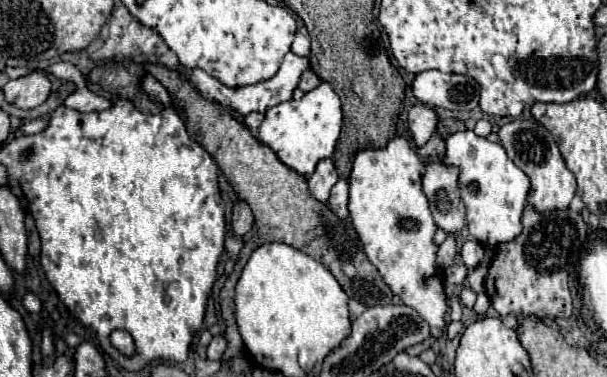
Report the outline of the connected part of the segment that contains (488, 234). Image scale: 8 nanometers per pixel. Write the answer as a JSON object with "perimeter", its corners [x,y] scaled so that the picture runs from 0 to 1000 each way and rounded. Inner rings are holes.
{"perimeter":[[[751,347],[735,363],[731,432],[755,443],[755,496],[768,544],[768,586],[774,623],[794,650],[820,650],[843,639],[860,613],[860,554],[873,507],[873,480],[834,411],[824,379],[787,363],[781,347]]]}

